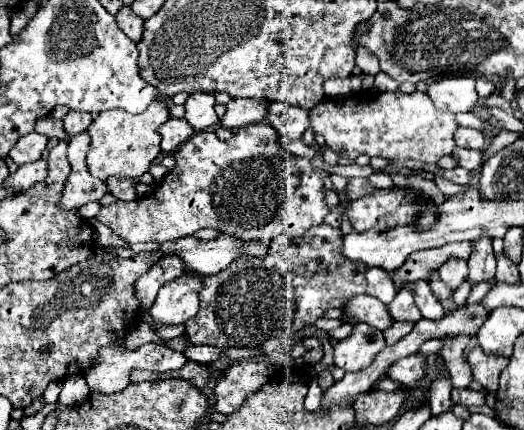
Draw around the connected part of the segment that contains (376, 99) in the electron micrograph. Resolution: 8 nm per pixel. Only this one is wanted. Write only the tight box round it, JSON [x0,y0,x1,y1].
[309,91,455,165]

